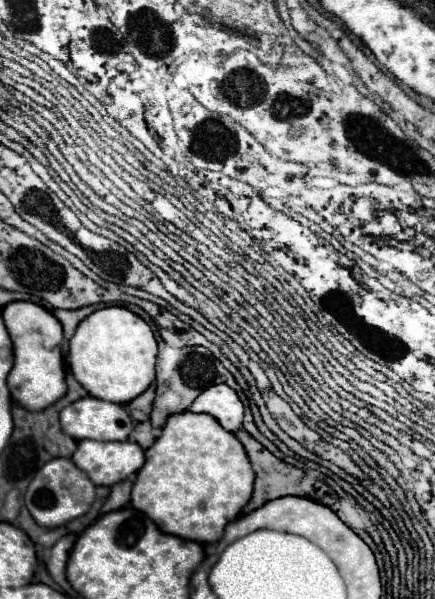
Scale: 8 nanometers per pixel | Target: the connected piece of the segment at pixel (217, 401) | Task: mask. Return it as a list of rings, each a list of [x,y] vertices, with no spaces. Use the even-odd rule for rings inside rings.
[[[216,384],[204,390],[194,404],[190,406],[192,412],[206,412],[214,416],[228,432],[236,432],[242,428],[244,418],[244,404],[236,390],[228,384]]]

